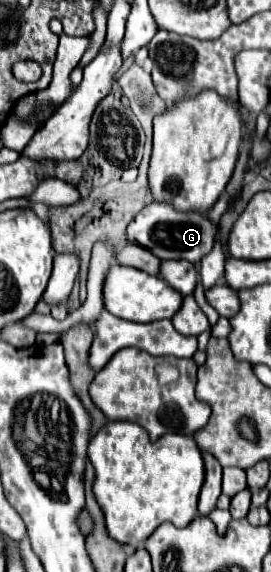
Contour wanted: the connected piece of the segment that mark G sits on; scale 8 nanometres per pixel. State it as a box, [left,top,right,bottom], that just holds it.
[126,203,216,263]

